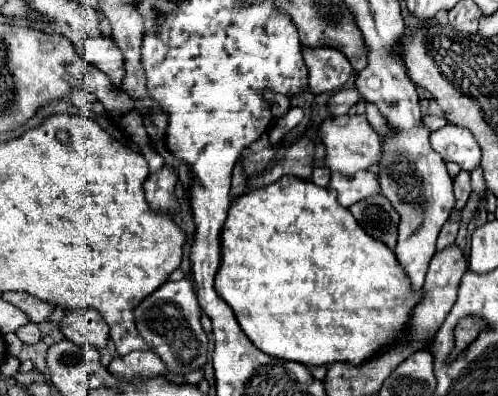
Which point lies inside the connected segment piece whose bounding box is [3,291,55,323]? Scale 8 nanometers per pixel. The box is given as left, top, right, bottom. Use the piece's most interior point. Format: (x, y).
(37, 311)

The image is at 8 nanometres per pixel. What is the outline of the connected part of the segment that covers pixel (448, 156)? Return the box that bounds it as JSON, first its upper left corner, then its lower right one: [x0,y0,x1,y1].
[431,125,481,171]

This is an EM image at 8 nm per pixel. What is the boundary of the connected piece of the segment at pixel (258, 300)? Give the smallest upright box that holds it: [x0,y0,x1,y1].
[215,175,423,367]

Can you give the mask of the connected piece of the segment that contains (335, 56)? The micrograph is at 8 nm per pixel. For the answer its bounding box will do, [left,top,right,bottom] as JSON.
[301,47,353,93]

